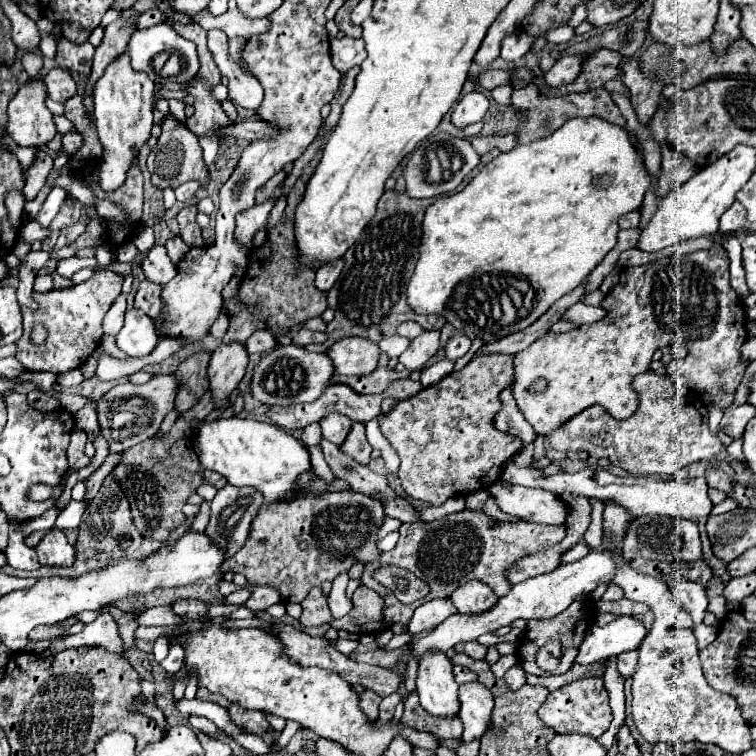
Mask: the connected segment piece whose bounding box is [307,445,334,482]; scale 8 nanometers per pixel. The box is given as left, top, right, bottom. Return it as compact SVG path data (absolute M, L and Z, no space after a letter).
M319 445L307 447L310 453L311 466L314 468L316 474L323 480L330 482L334 479L334 475L324 460L323 453Z

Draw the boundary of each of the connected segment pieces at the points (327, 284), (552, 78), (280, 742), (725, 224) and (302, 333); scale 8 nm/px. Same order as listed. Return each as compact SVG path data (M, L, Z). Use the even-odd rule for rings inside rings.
M339 259L339 261L335 261L335 263L329 263L327 267L321 267L321 269L317 271L317 275L315 275L315 287L317 287L319 291L327 293L327 291L335 285L341 269L343 269L343 259Z
M567 55L561 57L559 61L555 61L555 65L543 73L543 81L549 87L559 87L559 85L567 85L573 83L581 71L583 65L583 57L581 55Z
M287 721L285 729L281 731L281 737L277 739L277 743L275 743L275 745L277 745L277 747L285 747L285 745L289 743L289 739L291 739L291 737L293 737L293 735L295 735L295 733L297 733L299 729L301 729L301 725L299 725L299 723L293 723L293 721Z
M735 201L719 219L719 231L723 233L735 233L735 231L741 231L743 229L743 223L747 219L747 213L745 213L745 207Z
M299 329L295 335L293 335L293 345L309 345L309 343L323 343L325 341L325 333L317 333L317 331L309 331L309 329Z

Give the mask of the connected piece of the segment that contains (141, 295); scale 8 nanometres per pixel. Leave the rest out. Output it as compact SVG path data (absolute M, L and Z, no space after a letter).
M141 281L135 293L135 307L145 311L151 319L155 319L161 309L159 295L161 295L161 285L155 285L151 281Z

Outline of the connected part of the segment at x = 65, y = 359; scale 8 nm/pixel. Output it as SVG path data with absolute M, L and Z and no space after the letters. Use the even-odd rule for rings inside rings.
M103 269L75 287L67 287L61 291L53 289L47 293L33 293L33 301L39 303L39 307L35 311L29 307L21 307L23 335L17 341L17 353L15 353L19 363L27 367L27 371L51 371L55 375L79 369L99 347L103 337L103 317L109 311L111 303L121 293L121 285L123 285L121 275ZM35 321L41 321L49 331L49 337L43 345L33 345L29 341L31 325Z

